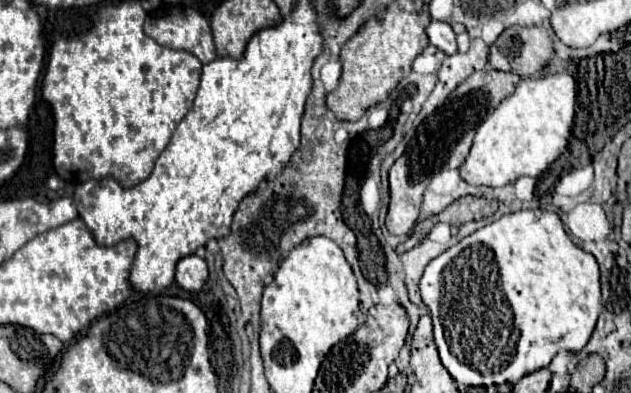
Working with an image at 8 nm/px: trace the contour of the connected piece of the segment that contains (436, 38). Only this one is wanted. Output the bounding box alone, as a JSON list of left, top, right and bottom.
[426,21,458,55]

